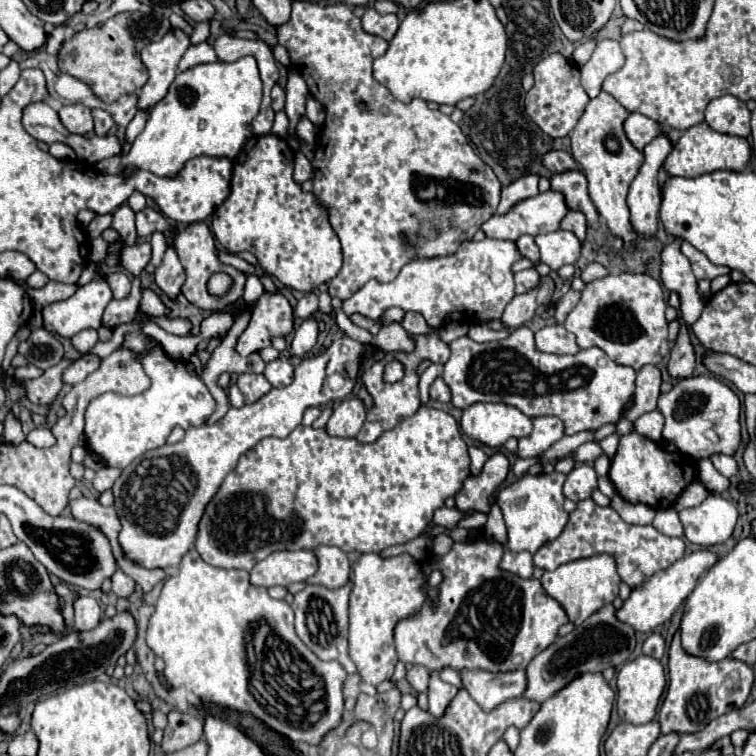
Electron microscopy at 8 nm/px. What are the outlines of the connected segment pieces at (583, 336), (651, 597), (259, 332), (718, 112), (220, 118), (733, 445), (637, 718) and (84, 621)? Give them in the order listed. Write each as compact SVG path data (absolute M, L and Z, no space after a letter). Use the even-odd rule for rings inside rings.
M609 274L585 286L579 304L565 320L565 328L577 336L579 348L597 346L617 364L641 370L647 364L659 364L669 354L665 308L659 280L647 274Z
M697 550L693 554L683 556L679 562L671 564L667 570L661 570L661 572L653 574L643 586L639 586L631 592L629 600L623 602L623 608L617 610L617 618L625 620L625 624L633 626L637 632L651 632L653 628L661 626L663 622L667 622L675 614L675 610L683 604L683 600L697 586L699 576L703 572L707 572L717 562L717 558L719 556L711 550Z
M265 292L253 308L253 318L247 330L237 340L237 352L249 356L265 346L271 346L273 336L293 332L293 310L283 294Z
M719 96L711 100L705 110L705 122L721 134L747 138L751 132L749 120L751 120L749 108L745 106L743 100L735 96Z
M253 56L237 62L199 64L179 72L169 92L149 112L145 130L135 138L131 150L95 164L99 172L117 174L119 164L149 170L161 178L175 178L195 156L213 156L235 160L247 138L253 136L251 120L261 106L261 78Z
M691 376L679 380L671 392L659 396L659 410L665 416L663 438L677 444L677 448L695 458L709 458L711 454L733 456L741 442L739 412L741 402L735 392L715 376ZM713 430L717 442L711 442L705 432Z
M637 656L635 660L625 662L619 672L617 672L617 712L619 718L631 724L645 724L655 718L659 698L665 690L667 678L665 678L665 668L659 660L653 656Z
M79 596L73 600L73 608L75 608L75 630L87 630L87 628L95 628L101 622L101 608L97 604L95 598L91 596Z

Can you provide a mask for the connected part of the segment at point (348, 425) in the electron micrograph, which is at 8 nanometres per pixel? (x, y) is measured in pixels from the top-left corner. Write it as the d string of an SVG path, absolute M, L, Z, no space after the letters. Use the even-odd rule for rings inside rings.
M349 396L343 400L331 414L325 432L329 436L339 436L339 438L355 438L357 432L361 430L365 422L365 408L363 402L357 400L355 396Z

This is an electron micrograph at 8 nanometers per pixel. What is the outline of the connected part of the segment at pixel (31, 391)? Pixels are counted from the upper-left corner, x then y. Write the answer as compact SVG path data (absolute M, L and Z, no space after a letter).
M63 360L63 364L57 364L49 370L45 370L39 378L35 380L29 380L25 382L25 388L27 388L27 398L31 404L53 404L57 394L61 392L63 388L63 382L61 382L61 372L71 364L73 360Z

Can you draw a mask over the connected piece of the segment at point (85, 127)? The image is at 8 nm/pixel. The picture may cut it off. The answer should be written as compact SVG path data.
M67 104L67 106L61 106L59 118L61 118L63 126L71 134L89 134L89 132L93 132L91 110L87 106L83 106L83 104Z

